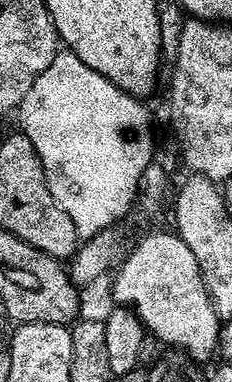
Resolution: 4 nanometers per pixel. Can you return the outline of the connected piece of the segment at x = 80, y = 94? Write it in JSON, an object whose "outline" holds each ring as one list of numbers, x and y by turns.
{"outline":[[61,49,54,56,50,68,34,80,18,107,22,132,34,144,46,172,46,184,58,204,74,220,74,228,81,239,93,238,112,228,112,225,136,202,140,178,152,162,152,134,140,115,141,103,131,94,125,94,114,83,106,80,94,68,82,64,71,50]]}

